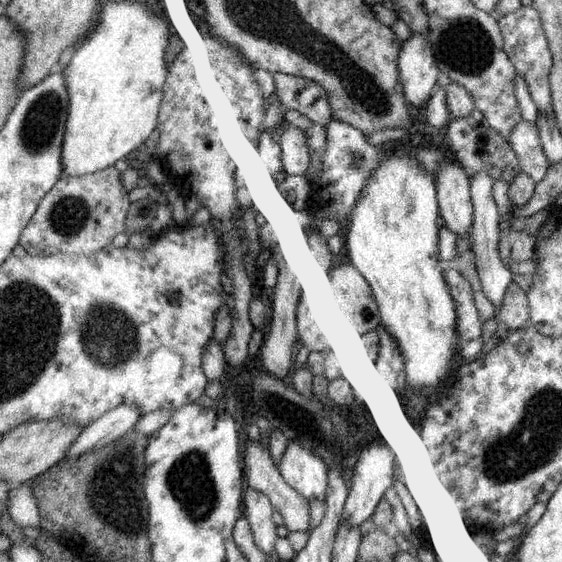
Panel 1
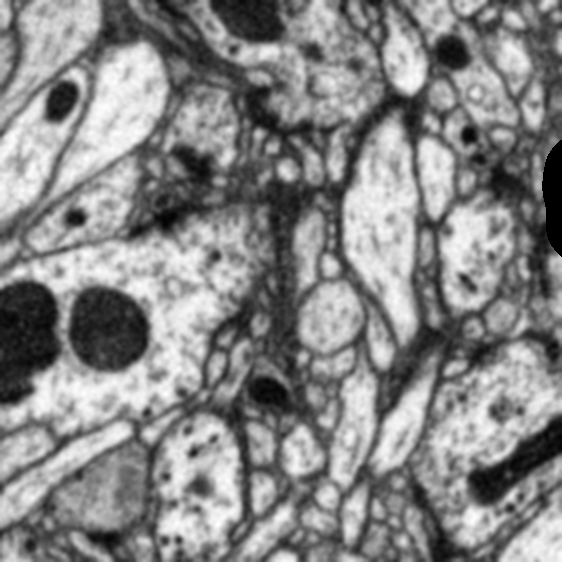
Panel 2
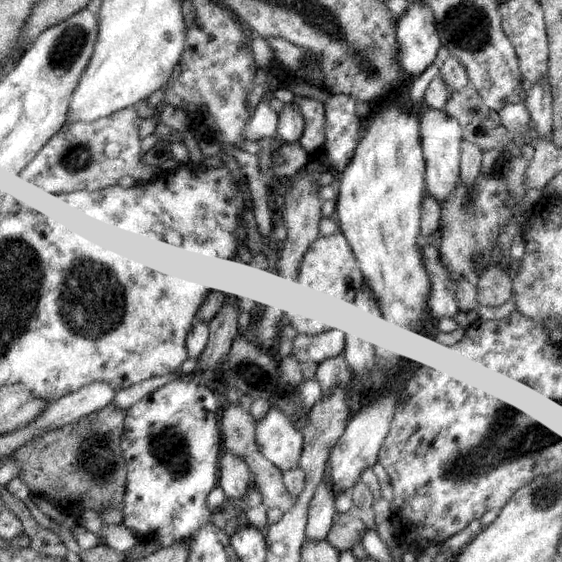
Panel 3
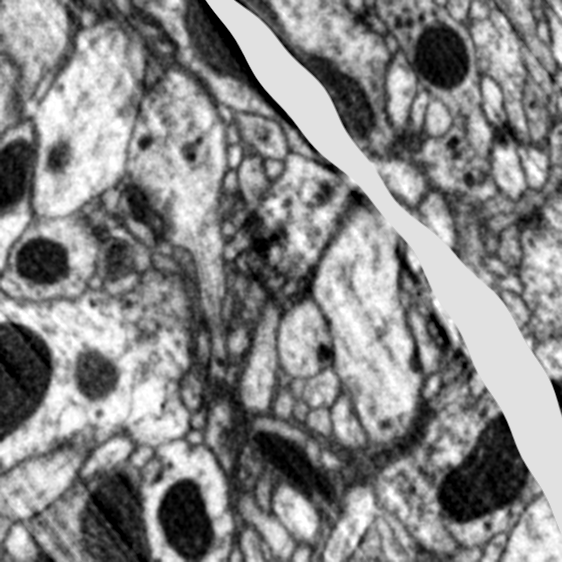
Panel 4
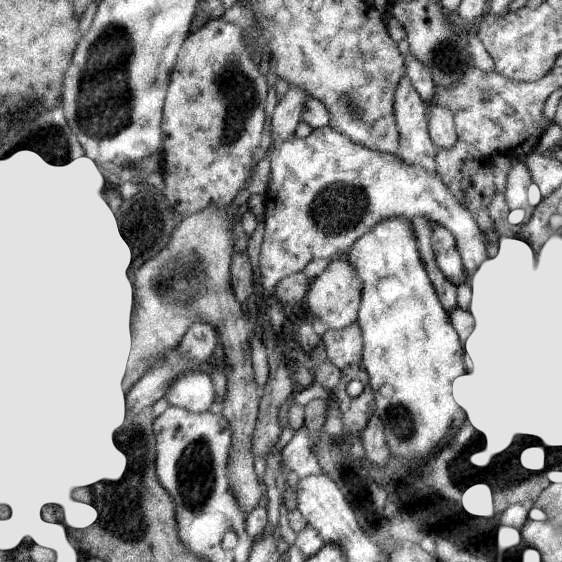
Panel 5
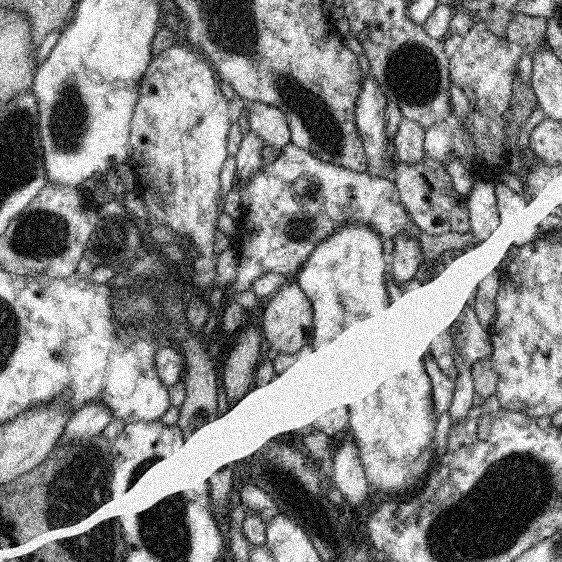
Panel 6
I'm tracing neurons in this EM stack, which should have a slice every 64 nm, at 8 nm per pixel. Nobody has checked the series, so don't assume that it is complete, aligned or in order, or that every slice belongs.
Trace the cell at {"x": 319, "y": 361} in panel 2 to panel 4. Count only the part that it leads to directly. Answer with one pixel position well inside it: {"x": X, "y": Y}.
{"x": 321, "y": 392}

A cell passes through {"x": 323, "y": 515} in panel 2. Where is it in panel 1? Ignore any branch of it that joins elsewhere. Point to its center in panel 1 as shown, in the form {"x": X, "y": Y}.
{"x": 262, "y": 475}

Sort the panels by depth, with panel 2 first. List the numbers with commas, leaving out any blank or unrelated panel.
2, 3, 1, 4, 6, 5

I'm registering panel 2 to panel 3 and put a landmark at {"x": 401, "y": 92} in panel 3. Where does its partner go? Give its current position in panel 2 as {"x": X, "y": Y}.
{"x": 393, "y": 122}

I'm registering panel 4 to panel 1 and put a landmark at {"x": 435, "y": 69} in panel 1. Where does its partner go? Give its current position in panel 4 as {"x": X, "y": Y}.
{"x": 416, "y": 79}

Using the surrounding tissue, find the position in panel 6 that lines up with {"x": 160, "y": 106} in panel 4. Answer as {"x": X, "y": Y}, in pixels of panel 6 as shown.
{"x": 161, "y": 84}

